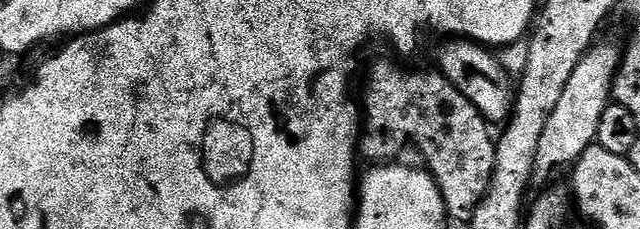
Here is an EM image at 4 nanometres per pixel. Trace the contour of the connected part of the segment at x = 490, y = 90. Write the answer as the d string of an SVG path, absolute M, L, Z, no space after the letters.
M449 37L442 43L445 44L437 55L438 61L441 62L439 64L441 74L449 78L451 83L463 93L463 97L467 97L475 105L475 109L479 109L481 116L490 125L498 122L497 115L500 111L512 112L515 98L514 80L509 72L503 69L500 58L490 48L460 37Z

